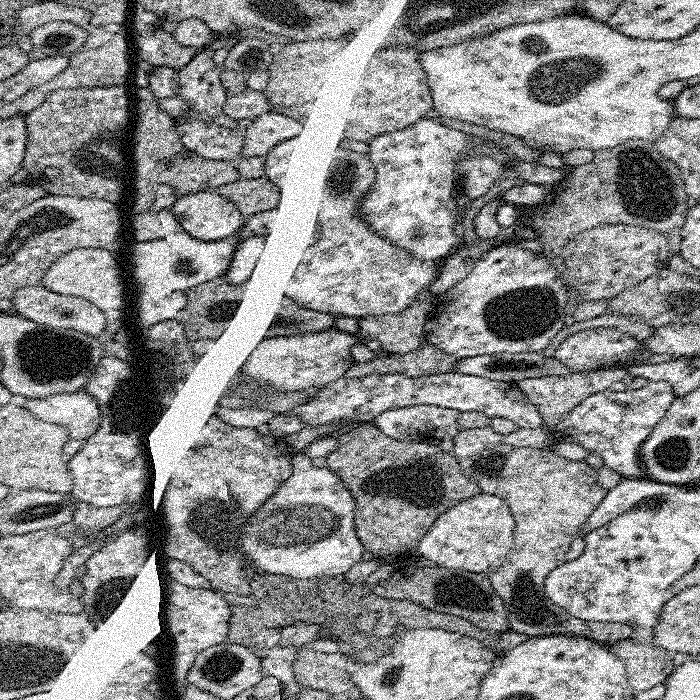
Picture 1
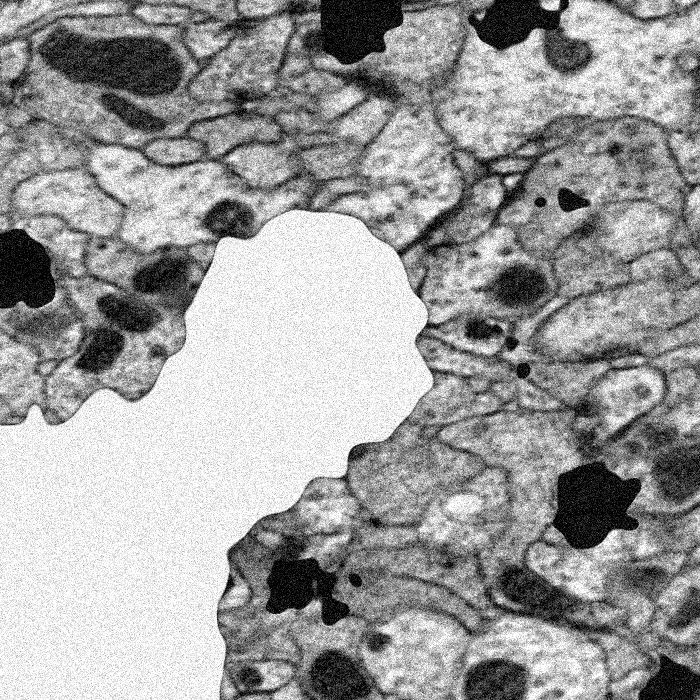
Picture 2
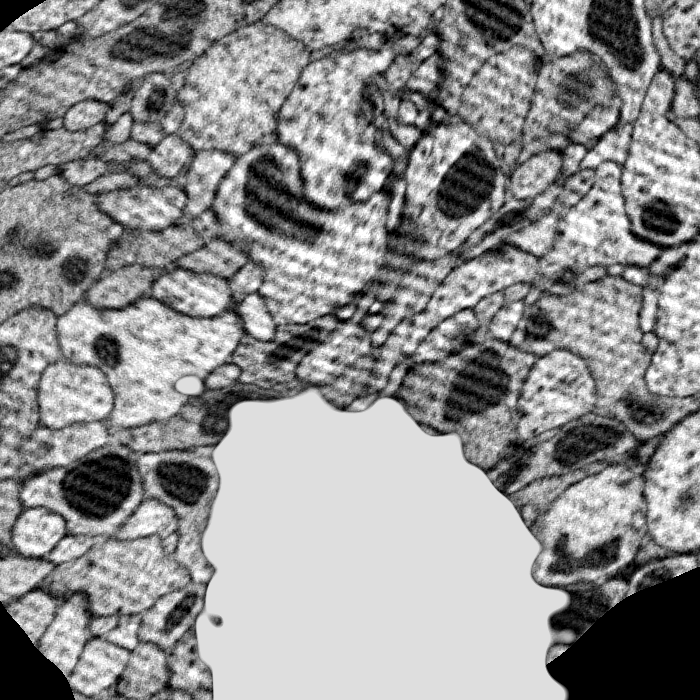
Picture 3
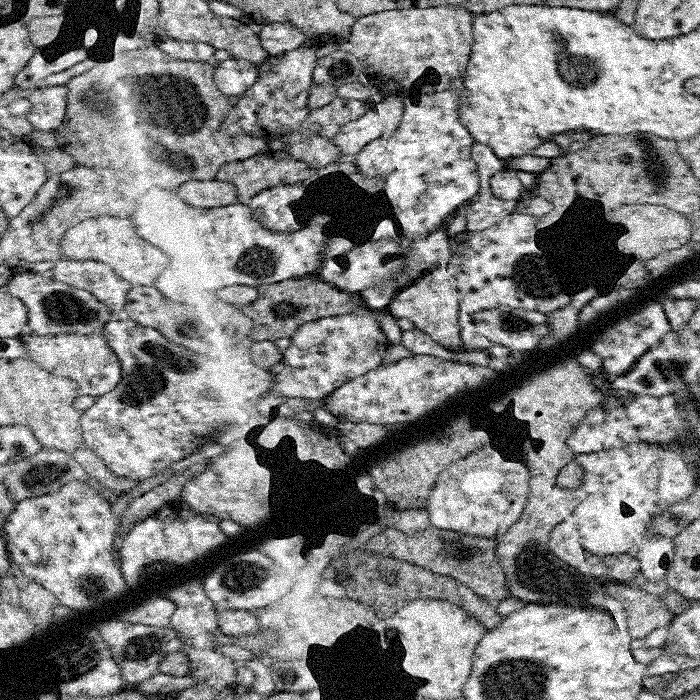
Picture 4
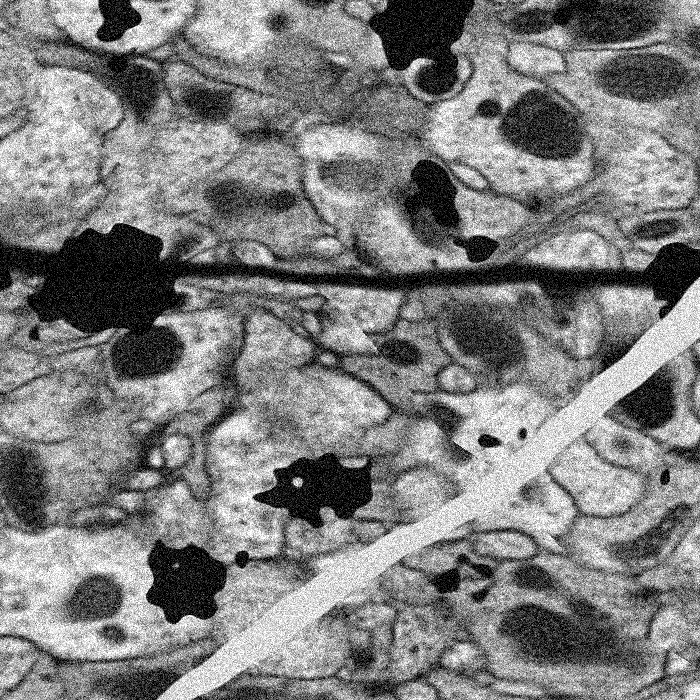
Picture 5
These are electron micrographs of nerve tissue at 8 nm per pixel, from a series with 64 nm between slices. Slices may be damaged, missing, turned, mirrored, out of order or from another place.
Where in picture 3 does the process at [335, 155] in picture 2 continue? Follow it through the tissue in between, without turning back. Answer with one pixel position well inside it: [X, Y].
[222, 258]

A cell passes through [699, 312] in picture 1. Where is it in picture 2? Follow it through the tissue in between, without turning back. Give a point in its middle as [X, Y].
[665, 262]

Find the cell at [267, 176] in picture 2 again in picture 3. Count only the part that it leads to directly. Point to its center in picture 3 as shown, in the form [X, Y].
[197, 295]

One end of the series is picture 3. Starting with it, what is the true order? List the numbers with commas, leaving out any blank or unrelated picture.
3, 1, 5, 4, 2

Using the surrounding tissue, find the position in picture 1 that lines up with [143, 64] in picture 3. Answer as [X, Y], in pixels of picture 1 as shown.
[257, 17]

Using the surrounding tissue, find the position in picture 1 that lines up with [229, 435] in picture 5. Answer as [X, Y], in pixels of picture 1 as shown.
[434, 241]

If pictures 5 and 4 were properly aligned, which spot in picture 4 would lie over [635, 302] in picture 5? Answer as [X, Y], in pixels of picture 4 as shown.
[73, 356]

